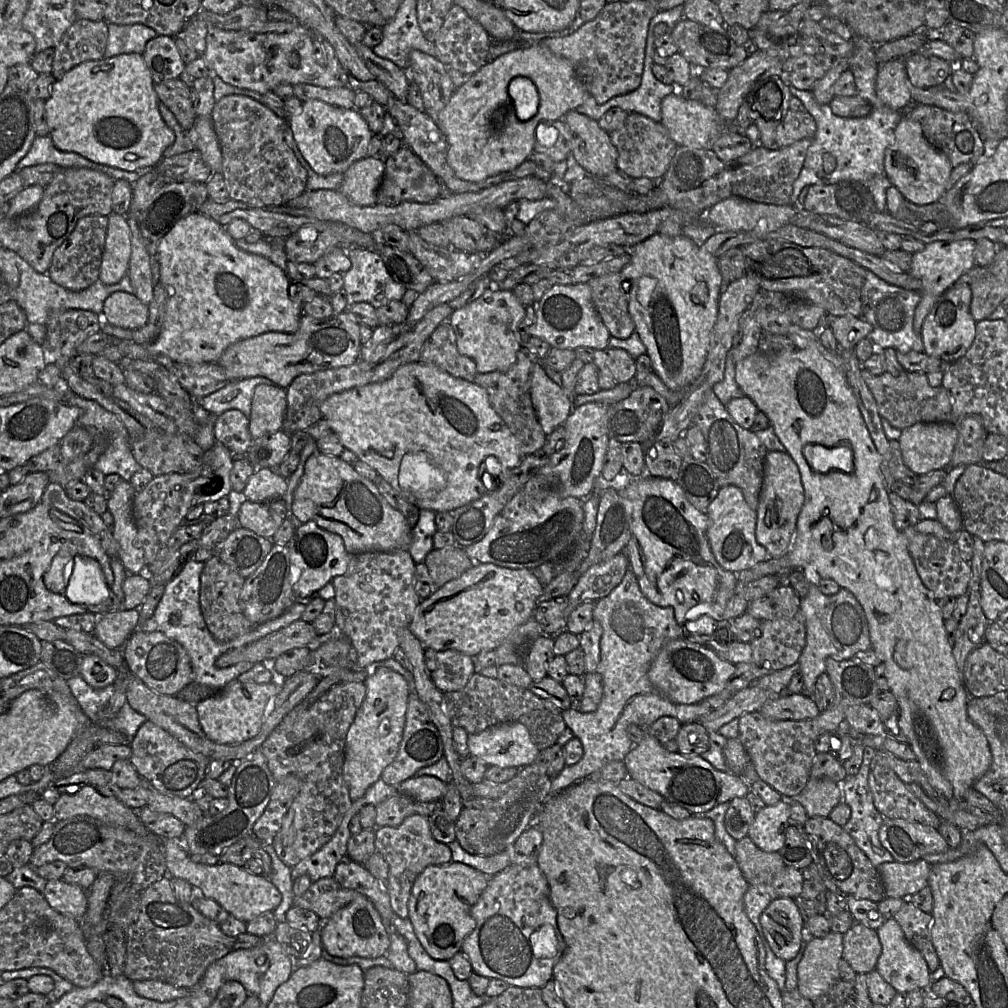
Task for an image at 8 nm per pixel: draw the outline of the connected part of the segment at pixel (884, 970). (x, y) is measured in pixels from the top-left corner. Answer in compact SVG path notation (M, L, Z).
M887 918L876 929L882 951L876 968L883 979L899 993L909 993L915 989L926 990L931 985L930 971L922 954L906 939L901 926L893 918Z

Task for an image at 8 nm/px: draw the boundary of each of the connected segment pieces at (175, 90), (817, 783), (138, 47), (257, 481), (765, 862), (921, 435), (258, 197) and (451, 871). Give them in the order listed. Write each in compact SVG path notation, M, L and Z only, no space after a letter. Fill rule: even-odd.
M176 78L155 84L154 90L158 100L174 114L181 127L190 130L196 118L191 89Z
M811 778L796 798L808 817L827 817L841 802L840 785L828 778Z
M108 23L108 41L104 58L130 53L143 54L147 42L157 35L154 29L143 24Z
M276 469L256 470L249 478L241 496L252 502L265 502L283 498L288 489L288 481Z
M748 836L736 842L735 852L735 859L749 885L768 894L772 900L777 898L773 878L785 867L779 852L761 850Z
M916 423L901 431L900 450L904 464L915 474L948 469L958 439L956 426L952 423Z
M226 95L215 102L211 120L221 153L221 172L229 197L254 207L280 206L306 190L307 171L284 138L287 121L244 95Z
M449 862L427 866L415 879L408 900L408 919L420 943L435 960L449 960L461 951L463 941L476 925L471 909L488 884L489 877L483 872L460 862Z

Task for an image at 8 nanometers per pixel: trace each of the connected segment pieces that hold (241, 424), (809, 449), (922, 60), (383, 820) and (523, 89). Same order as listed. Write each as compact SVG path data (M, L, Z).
M238 409L227 410L217 417L214 435L216 441L228 447L234 456L245 456L253 443L249 419Z
M806 445L803 455L810 466L817 472L826 473L839 470L851 473L854 469L853 452L848 446L825 447L823 445Z
M918 52L906 56L904 64L909 82L916 87L941 85L955 66L954 63Z
M400 792L375 806L376 827L397 827L407 817L416 813L414 800Z
M526 77L512 79L508 86L508 94L520 121L528 121L535 116L539 107L539 95L530 79Z

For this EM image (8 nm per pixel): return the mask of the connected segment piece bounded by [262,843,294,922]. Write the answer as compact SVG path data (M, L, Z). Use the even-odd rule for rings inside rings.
M262 843L262 848L271 858L271 872L266 877L279 890L282 896L281 903L273 913L277 922L283 922L285 921L285 913L292 907L294 900L291 868L287 867L279 859L271 843Z

